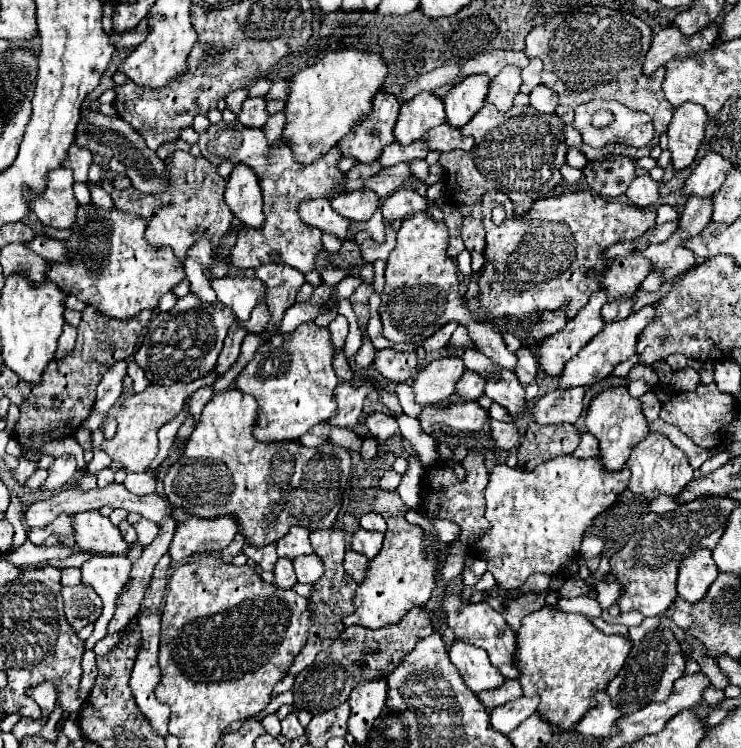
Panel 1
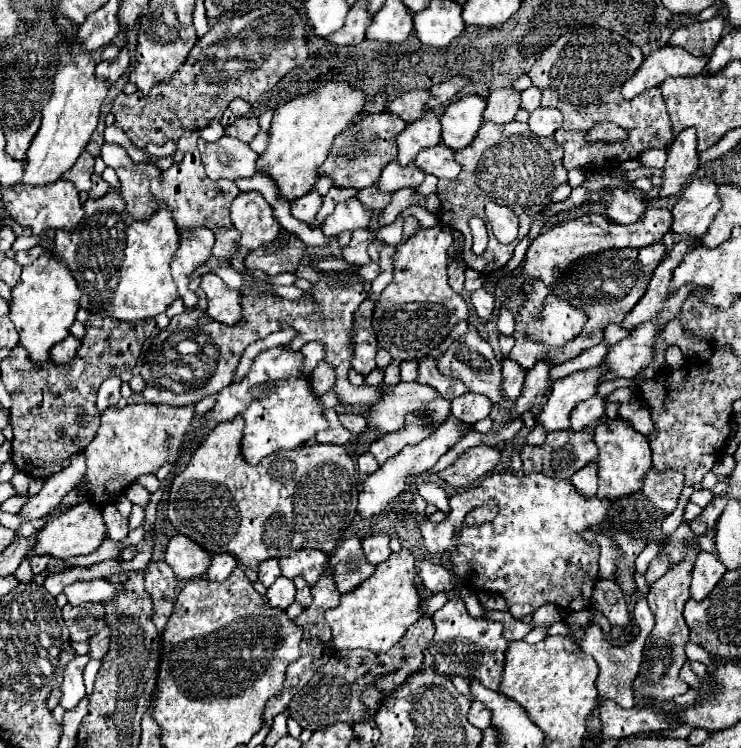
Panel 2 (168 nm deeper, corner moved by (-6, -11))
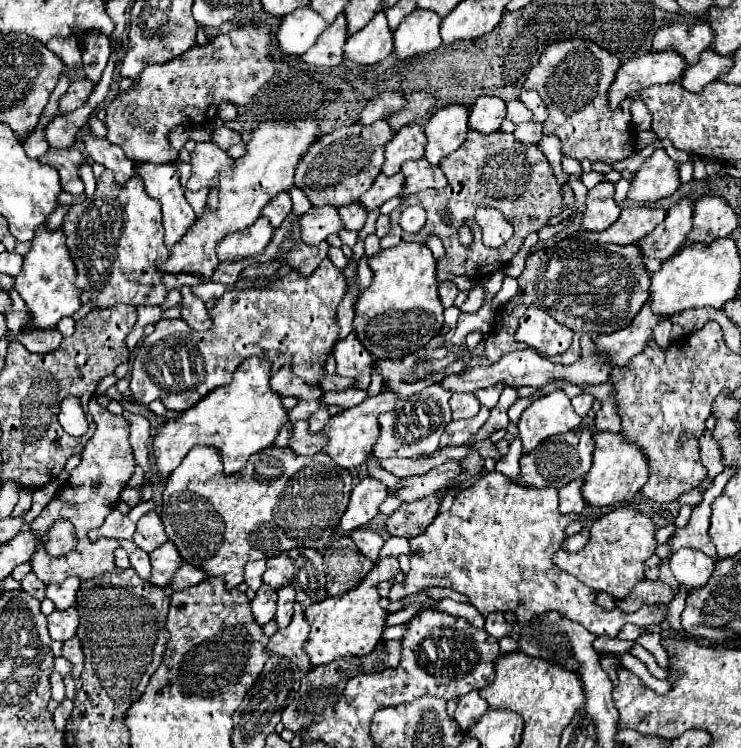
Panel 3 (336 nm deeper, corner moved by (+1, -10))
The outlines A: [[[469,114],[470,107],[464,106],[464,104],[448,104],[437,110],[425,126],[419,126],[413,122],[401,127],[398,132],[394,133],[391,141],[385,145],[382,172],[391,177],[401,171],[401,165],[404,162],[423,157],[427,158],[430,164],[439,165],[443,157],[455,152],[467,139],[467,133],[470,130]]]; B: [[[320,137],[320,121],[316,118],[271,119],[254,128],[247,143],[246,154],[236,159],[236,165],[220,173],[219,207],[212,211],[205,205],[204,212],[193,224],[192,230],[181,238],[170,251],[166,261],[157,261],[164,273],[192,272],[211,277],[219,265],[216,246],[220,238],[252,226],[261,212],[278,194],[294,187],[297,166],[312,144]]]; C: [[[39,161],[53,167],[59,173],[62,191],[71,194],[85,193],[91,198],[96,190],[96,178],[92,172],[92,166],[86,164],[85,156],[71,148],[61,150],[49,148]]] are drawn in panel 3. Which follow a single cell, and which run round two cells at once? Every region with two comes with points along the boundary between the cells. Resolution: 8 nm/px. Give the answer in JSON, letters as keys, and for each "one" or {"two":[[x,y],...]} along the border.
{"A":{"two":[[424,126],[423,131],[427,140],[424,156]]},"B":"one","C":{"two":[[86,164],[79,169],[79,177],[84,191]]}}

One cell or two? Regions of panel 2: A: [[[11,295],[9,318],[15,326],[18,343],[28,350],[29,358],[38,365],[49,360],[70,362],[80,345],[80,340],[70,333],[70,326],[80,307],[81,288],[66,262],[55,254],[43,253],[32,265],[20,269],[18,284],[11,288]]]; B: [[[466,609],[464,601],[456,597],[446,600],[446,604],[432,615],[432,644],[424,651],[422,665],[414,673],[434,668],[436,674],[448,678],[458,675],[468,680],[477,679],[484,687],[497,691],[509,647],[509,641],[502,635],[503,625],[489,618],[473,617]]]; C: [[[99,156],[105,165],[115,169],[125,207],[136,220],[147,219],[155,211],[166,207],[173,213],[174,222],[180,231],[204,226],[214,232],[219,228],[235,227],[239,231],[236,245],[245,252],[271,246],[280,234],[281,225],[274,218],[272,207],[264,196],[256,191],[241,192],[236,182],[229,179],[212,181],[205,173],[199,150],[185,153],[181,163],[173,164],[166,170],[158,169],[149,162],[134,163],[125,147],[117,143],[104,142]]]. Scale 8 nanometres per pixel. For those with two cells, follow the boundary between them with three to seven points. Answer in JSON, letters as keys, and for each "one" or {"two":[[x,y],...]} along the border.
{"A":{"two":[[70,334],[62,338],[50,349],[51,359]]},"B":"one","C":{"two":[[240,191],[229,207],[229,221],[233,226]]}}

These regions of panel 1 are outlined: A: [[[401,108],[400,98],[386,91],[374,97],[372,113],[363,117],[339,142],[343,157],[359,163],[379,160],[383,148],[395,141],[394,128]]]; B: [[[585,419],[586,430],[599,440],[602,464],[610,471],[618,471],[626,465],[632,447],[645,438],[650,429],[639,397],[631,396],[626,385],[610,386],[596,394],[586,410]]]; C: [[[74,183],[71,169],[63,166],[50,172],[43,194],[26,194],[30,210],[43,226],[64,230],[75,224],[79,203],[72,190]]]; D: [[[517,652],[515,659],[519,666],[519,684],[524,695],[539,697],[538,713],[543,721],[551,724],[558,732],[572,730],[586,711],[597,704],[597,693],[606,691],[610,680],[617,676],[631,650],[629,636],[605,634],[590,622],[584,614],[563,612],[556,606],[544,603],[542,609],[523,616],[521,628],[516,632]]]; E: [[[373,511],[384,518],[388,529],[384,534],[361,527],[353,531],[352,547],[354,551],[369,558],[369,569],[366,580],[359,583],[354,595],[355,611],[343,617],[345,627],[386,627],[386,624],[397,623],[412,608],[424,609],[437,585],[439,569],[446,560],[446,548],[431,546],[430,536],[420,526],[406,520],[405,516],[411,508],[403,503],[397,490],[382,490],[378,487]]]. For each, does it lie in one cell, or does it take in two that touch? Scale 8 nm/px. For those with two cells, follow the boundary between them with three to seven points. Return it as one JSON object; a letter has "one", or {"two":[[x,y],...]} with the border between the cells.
{"A":"one","B":"one","C":"one","D":"one","E":{"two":[[384,534],[379,551],[369,560]]}}

